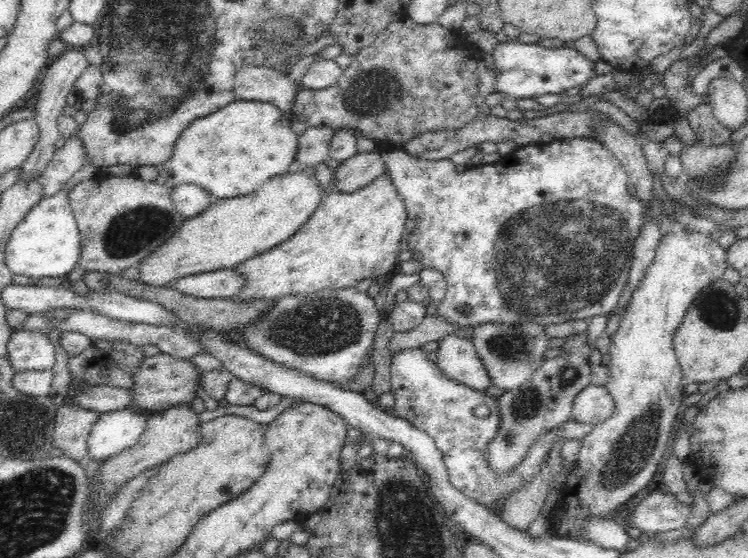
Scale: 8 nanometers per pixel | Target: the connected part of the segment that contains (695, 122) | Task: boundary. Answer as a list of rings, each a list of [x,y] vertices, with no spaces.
[[[706,101],[692,108],[685,118],[698,140],[716,147],[730,142],[732,131],[715,119],[713,108]]]

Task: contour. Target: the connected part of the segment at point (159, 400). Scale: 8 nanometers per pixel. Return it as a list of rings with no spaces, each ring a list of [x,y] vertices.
[[[164,353],[147,356],[137,371],[131,376],[133,386],[131,406],[142,410],[166,410],[178,403],[190,403],[197,396],[198,382],[203,380],[203,372],[190,362],[190,359],[178,359]]]

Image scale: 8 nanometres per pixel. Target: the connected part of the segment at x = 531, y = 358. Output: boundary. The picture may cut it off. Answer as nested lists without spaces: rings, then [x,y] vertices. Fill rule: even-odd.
[[[534,322],[522,324],[480,324],[473,328],[472,344],[482,364],[486,367],[491,383],[501,390],[514,390],[528,382],[544,362],[544,352],[548,347],[545,326]]]

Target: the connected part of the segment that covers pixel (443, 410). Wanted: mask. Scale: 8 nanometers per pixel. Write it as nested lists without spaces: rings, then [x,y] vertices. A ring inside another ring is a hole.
[[[404,349],[391,359],[391,390],[394,395],[394,414],[406,419],[413,427],[429,434],[444,457],[449,481],[462,494],[478,501],[492,510],[500,509],[506,497],[517,491],[524,483],[533,481],[544,466],[548,451],[558,441],[583,440],[593,426],[576,420],[573,416],[566,422],[544,432],[528,450],[525,460],[510,472],[495,474],[488,465],[487,444],[494,438],[498,428],[499,410],[497,397],[470,388],[447,377],[440,367],[426,357],[422,349]],[[476,406],[488,406],[490,414],[478,418],[474,414]]]

